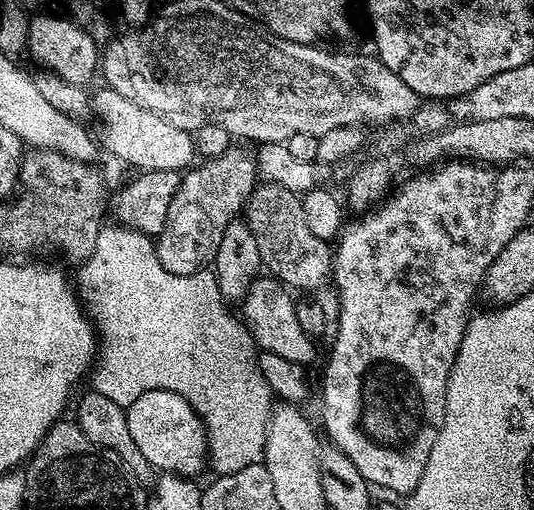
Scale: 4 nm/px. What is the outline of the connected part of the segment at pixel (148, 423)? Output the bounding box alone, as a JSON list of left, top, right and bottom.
[125,389,208,478]

